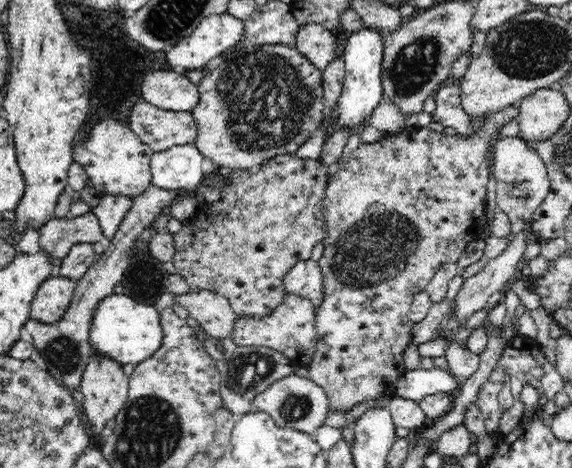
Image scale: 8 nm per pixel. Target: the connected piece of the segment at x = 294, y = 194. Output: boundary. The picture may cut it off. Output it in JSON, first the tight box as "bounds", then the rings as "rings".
{"bounds":[172,154,328,319],"rings":[[[284,154],[273,157],[267,164],[263,164],[252,171],[244,169],[232,170],[228,177],[228,184],[220,187],[221,199],[210,204],[202,204],[197,210],[196,216],[192,220],[185,222],[179,232],[172,234],[174,239],[174,256],[172,263],[176,269],[175,273],[185,278],[190,291],[199,292],[208,290],[227,298],[233,311],[236,313],[236,317],[253,317],[259,319],[259,317],[271,315],[276,307],[279,307],[279,305],[283,303],[287,295],[285,285],[283,284],[285,273],[287,273],[297,261],[309,259],[313,247],[315,247],[319,241],[324,241],[325,213],[323,200],[328,184],[328,167],[323,166],[321,163],[322,162],[318,159],[315,159],[315,161],[306,161],[306,159],[298,159],[297,157]]]}

